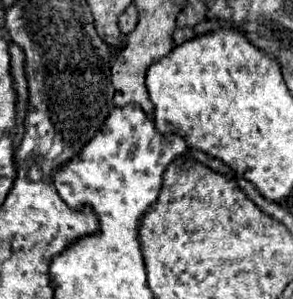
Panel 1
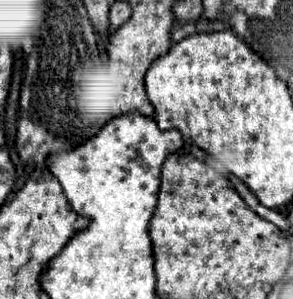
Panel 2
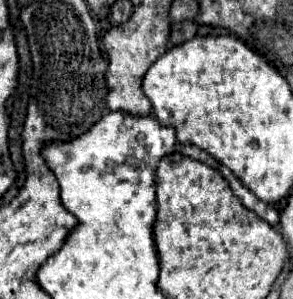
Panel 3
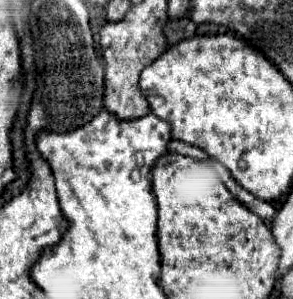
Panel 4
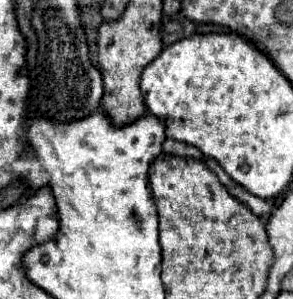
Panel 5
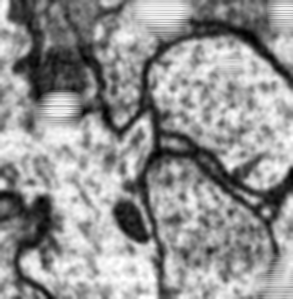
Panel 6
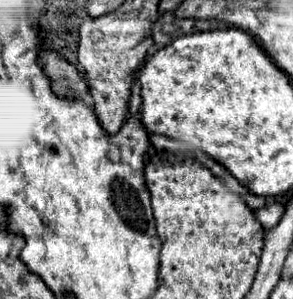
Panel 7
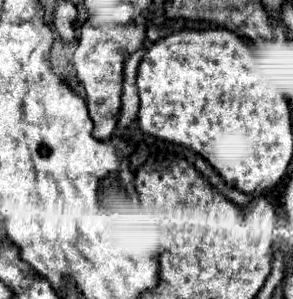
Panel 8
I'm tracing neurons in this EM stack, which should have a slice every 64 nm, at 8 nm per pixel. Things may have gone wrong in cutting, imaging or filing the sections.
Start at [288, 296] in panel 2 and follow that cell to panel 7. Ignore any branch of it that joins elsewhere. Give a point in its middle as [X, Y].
[292, 268]

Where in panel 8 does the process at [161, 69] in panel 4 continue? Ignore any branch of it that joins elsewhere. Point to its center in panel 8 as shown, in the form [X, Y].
[206, 89]

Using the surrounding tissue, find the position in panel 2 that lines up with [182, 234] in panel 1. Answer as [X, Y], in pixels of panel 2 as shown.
[187, 231]

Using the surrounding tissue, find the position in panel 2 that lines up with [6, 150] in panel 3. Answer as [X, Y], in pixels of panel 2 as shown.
[5, 149]

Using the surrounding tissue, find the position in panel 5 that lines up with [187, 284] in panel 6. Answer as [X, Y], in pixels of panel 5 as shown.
[184, 280]

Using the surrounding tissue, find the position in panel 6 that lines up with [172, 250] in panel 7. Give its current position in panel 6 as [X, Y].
[171, 258]

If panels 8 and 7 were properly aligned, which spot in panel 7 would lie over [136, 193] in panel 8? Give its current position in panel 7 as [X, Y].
[144, 191]

